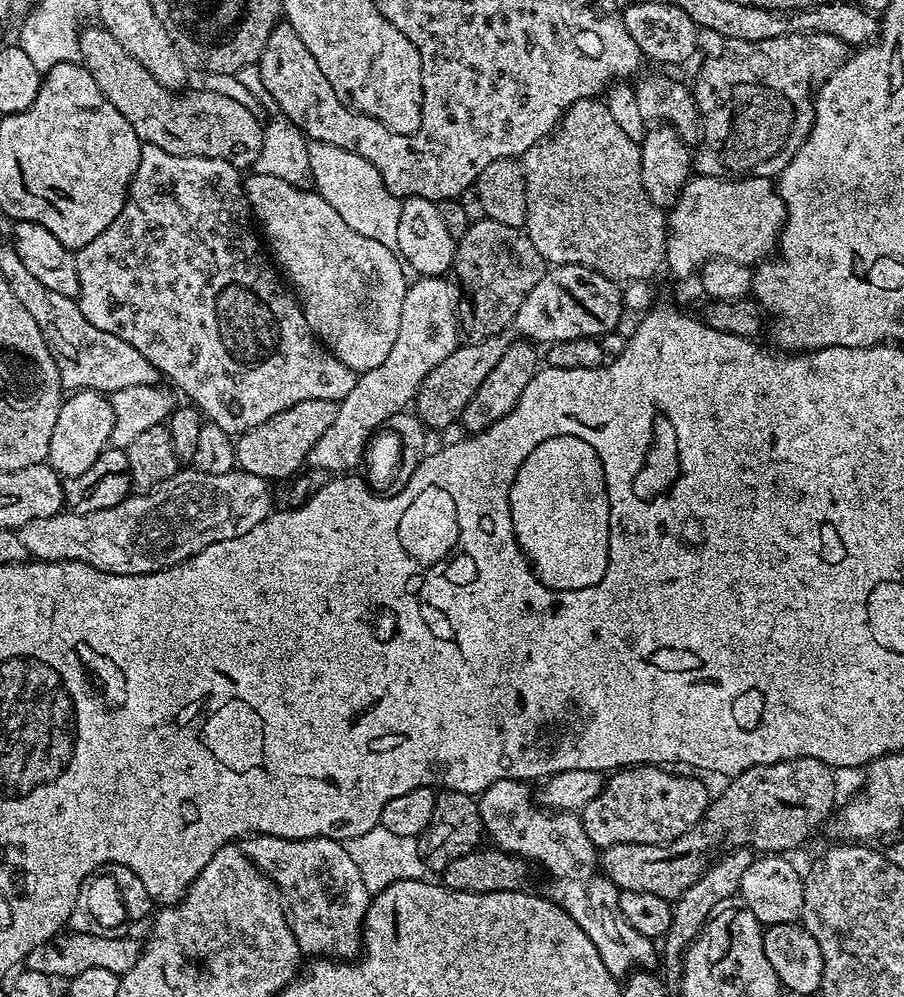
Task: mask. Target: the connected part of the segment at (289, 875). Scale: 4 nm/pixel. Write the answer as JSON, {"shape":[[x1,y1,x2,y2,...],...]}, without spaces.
{"shape":[[249,836,243,841,242,851,285,897,292,899,290,904,290,923,292,933,300,946,301,953,320,958,350,962,357,959,363,951,363,928,369,910,372,893,366,888,361,873,346,852,341,841,318,838,274,838,273,836]]}

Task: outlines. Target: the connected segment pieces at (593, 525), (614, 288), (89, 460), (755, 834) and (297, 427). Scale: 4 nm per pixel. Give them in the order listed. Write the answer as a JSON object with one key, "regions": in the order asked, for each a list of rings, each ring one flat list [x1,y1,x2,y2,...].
{"regions":[[[577,436,546,438,518,466,514,482,508,491,508,509,514,534,521,552,528,558,537,580,556,592,582,590,602,582,610,558,610,510,608,487,604,477,602,458,594,450,591,440]],[[577,264,549,267,524,298,512,321,515,335,535,343,553,344,578,338,599,338,613,333,624,313,623,291,619,283,598,271]],[[79,389,69,396,61,403,48,451,49,464,64,478,76,477,94,464,109,445,114,426,112,406,103,393]],[[794,758,773,764,754,766,731,777,720,793,711,797,704,817,686,834,665,844,619,844,603,849,602,871,609,876,621,892,638,890,646,894,658,894,658,898,674,902,708,869,715,848,746,848,756,854,792,854,799,844,804,844,812,836,812,831,833,815,838,799,834,790,832,769,818,758]],[[314,398,310,402,298,402,298,406,290,406,290,410,282,410,282,414,274,414,262,426,254,426,249,432,239,433,235,441,236,462,241,472,249,472,269,482,284,480,292,476,308,463,310,450,326,430,330,430,330,422,334,422,337,401]]]}

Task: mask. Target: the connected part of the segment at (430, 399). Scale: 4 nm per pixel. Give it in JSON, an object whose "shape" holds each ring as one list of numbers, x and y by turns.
{"shape":[[504,331,494,336,488,336,480,341,469,341,470,344,457,345,445,361,440,362,423,380,422,386,416,392,414,408,416,414,430,430,444,428,459,419,462,410,470,398,482,386,482,381,498,364,499,359,512,345,514,339,511,331]]}

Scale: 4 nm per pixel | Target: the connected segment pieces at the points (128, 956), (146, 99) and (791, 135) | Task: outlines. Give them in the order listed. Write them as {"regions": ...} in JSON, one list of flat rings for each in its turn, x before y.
{"regions":[[[65,931,42,946,30,950,26,961,27,971,46,974,53,978,59,978,59,976,71,978,83,974,85,970,110,970,115,976,125,976,127,972,134,970,134,962,138,962,142,944,132,936,116,935,120,934,99,936,92,933]],[[103,26,95,27,85,27,80,33,80,60,84,69,94,78,94,82,98,82,98,90,102,90,104,97,114,105,114,110,118,110,118,114,122,114,122,118,126,118,126,122,134,126,134,134,138,134,144,144,158,146,158,150,166,150,166,154,222,158,222,162,230,162,241,170,251,169,255,165,264,137,261,117,250,114,246,106,234,102,234,98,225,98,222,94,210,94,203,90,185,91,183,94,169,91,138,62,138,58,127,52,126,47,114,38,114,34,110,34]],[[788,32,778,38,766,38,762,42,742,42,741,40,731,41,721,50,717,56,712,56,696,72,696,84,694,83,694,95,696,98,696,115,700,118,698,129,698,143,694,148,694,172,697,176,709,176,710,178,722,178,723,180,744,180,748,176,762,176,765,178,776,178,785,166,798,154,798,150,808,141,808,135,812,129,812,123,816,117,816,101,814,99,817,92,842,66,850,55,849,45,842,43,838,38,830,34,818,34,817,32]]]}

